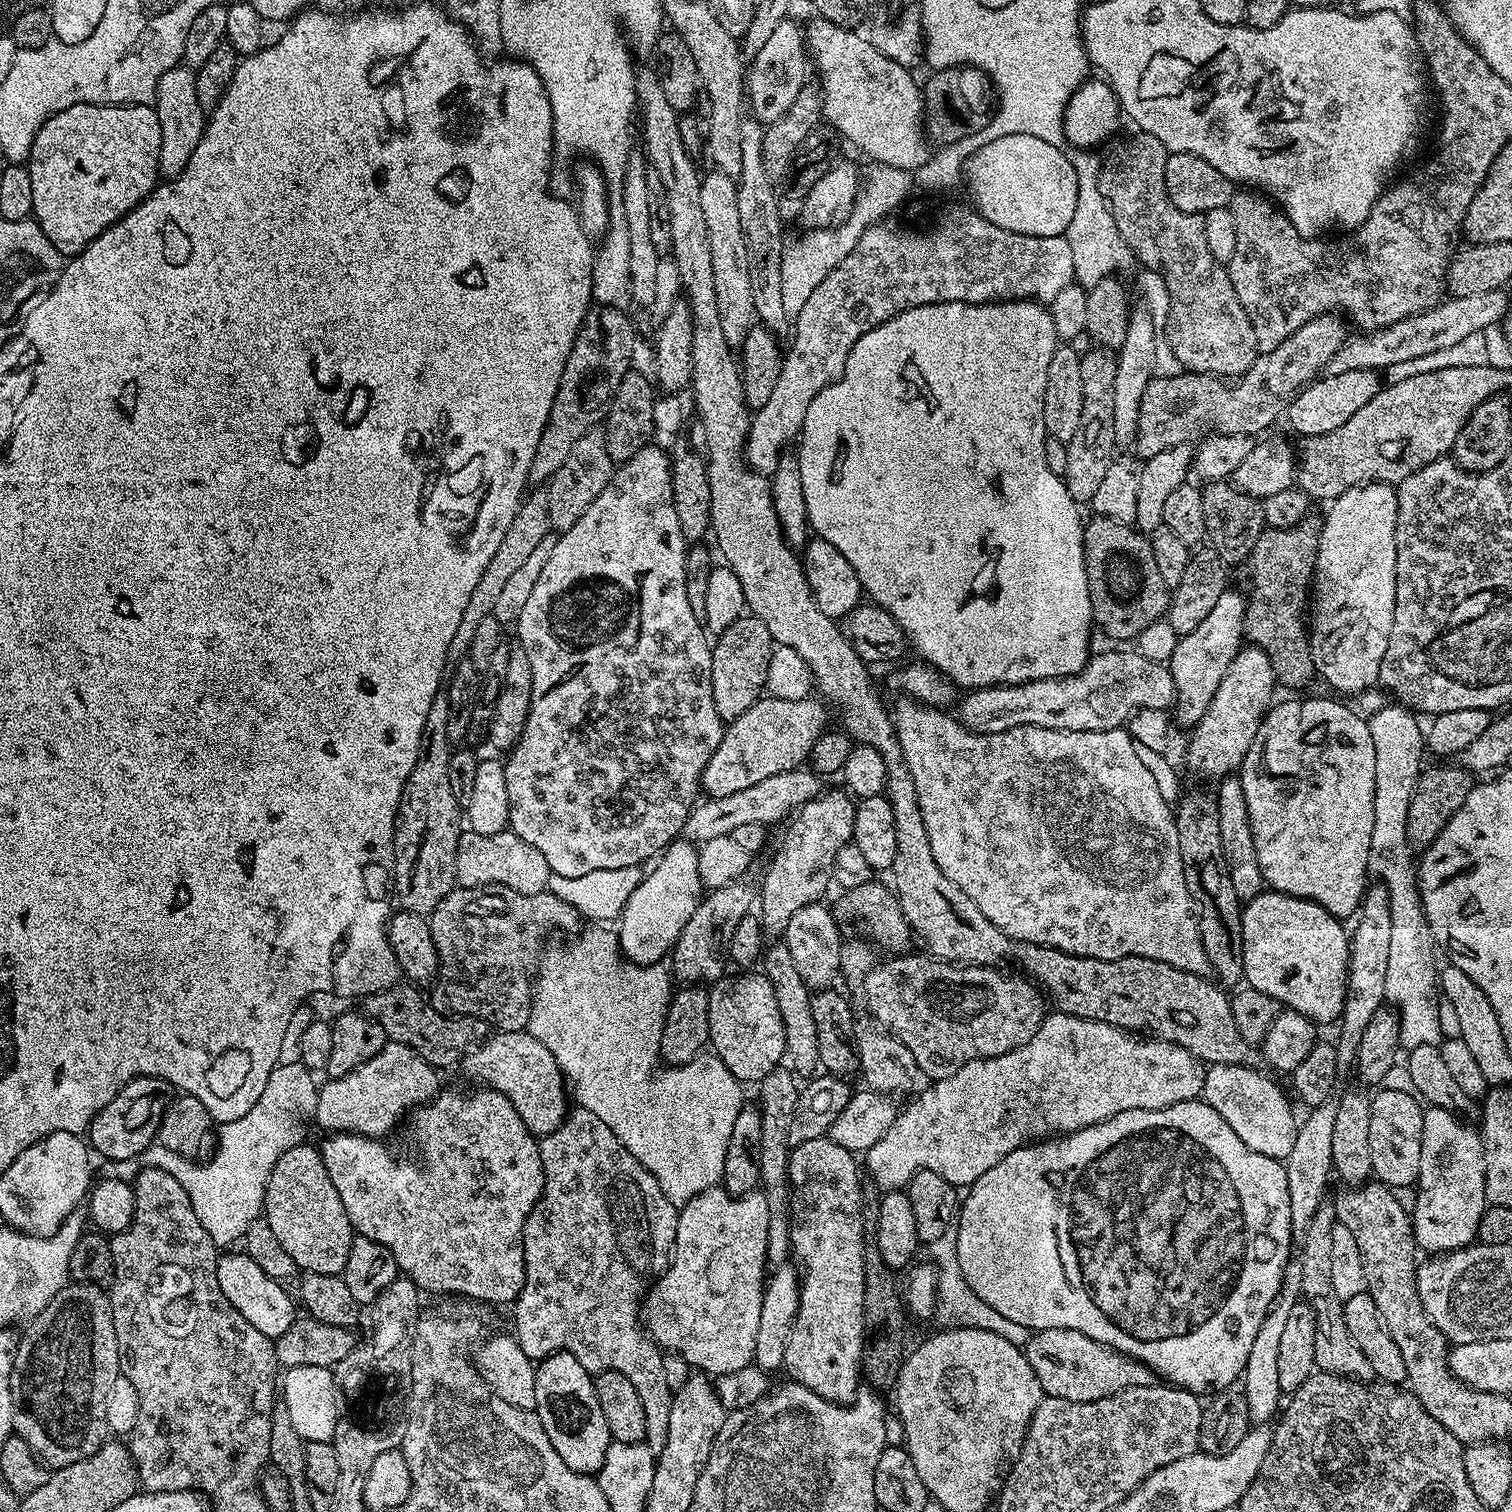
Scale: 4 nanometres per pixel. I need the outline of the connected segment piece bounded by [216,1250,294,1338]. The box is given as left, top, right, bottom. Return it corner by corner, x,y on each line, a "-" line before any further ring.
237,1250
229,1256
221,1255
217,1259
216,1273
222,1294
226,1294
230,1306
234,1306
234,1310
238,1310
238,1314
242,1314
242,1318
246,1318
246,1322
254,1326
254,1330
262,1330
262,1334
277,1338
290,1329
294,1312
292,1300
288,1297
289,1289
278,1286
278,1282
274,1282
274,1278
264,1273
258,1262
251,1260
243,1251

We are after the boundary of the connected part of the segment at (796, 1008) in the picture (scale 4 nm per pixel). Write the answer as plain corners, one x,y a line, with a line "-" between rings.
772,942
762,953
763,975
774,989
778,1010
781,1011
783,1029
786,1030
785,1059
789,1067
803,1078
811,1077
819,1067
818,1036
815,1033
815,1023
812,1006
812,992
808,984
794,966
794,958
790,955
788,945
783,942

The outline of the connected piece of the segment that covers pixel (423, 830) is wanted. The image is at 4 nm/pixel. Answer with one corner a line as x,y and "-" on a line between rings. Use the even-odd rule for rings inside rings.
437,694
430,702
430,714
426,714
426,726
422,726
420,739
421,758
414,762
408,781
400,795
400,805
396,811
396,825
392,831
392,870
394,877
394,896
400,899
399,907
406,912
415,912
417,916
427,917
457,887
456,851
462,831
462,806
456,800
456,792
450,782
450,758
453,749
446,734
448,721
448,697
-
427,756
440,756
440,760
427,760

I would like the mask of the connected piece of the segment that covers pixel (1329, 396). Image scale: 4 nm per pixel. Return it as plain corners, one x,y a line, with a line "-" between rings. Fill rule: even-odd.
1370,368
1321,375
1296,393
1286,411
1286,420
1292,423
1293,430
1300,438
1330,434
1330,430
1338,430
1346,418
1354,418
1354,414
1358,414
1358,410
1362,410
1362,406
1366,406
1366,402
1380,392
1380,376
1379,371

